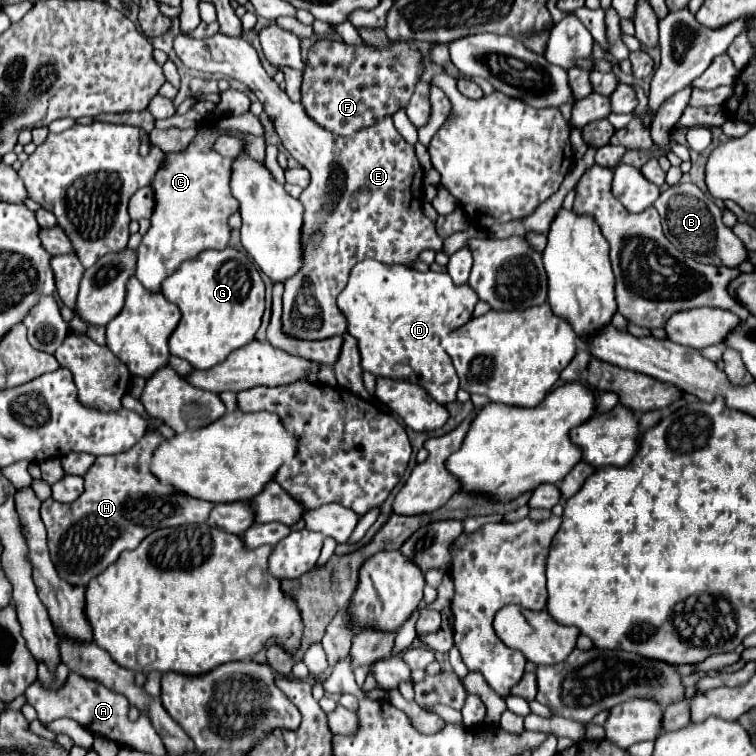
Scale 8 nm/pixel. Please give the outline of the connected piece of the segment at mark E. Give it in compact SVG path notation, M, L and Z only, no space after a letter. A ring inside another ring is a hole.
M217 33L217 35L209 37L209 39L193 39L193 37L187 37L187 35L179 35L179 37L175 39L175 51L177 51L177 57L179 57L189 69L205 71L205 73L217 73L217 75L223 75L223 77L229 75L229 77L233 77L233 79L245 83L245 85L257 95L257 99L263 103L265 113L273 119L275 131L277 131L277 135L279 135L283 147L289 151L290 155L293 155L293 157L299 161L299 165L303 165L303 167L311 173L311 183L309 183L309 187L307 187L307 189L301 193L301 197L299 197L299 201L301 201L303 207L305 207L305 213L303 213L303 227L301 227L301 259L303 259L303 265L301 265L301 269L299 269L293 277L289 277L289 279L285 281L285 293L283 293L283 317L281 317L281 325L283 325L283 333L285 333L285 335L289 335L289 337L293 337L293 339L301 339L301 341L319 341L319 339L327 339L327 337L335 337L335 335L343 335L343 333L345 333L347 321L345 321L341 309L337 307L337 295L345 289L349 271L351 271L351 267L353 267L357 261L363 261L363 259L371 257L371 259L377 259L377 261L381 261L381 263L403 263L403 265L411 265L411 261L415 261L417 255L419 255L423 249L443 249L443 239L437 235L435 223L433 223L431 219L427 219L427 217L423 215L423 209L421 209L421 205L423 205L423 193L421 193L421 191L423 191L423 169L421 169L421 165L419 165L419 159L415 157L413 145L409 145L409 143L399 135L399 131L393 127L391 117L383 117L379 123L375 123L375 125L371 125L371 127L365 127L365 129L359 129L359 131L357 131L355 135L351 135L351 137L341 137L341 135L335 135L335 133L327 131L327 129L321 127L317 121L313 121L313 119L307 115L307 111L303 109L301 103L289 101L287 93L285 93L283 89L279 89L279 85L265 73L265 69L263 69L263 65L261 65L261 61L259 61L257 51L255 51L245 39L241 39L241 37L235 37L235 39L233 39L233 37L225 37L225 35L221 35L221 33ZM311 297L313 297L315 303L321 307L321 315L319 315L319 317L313 317Z

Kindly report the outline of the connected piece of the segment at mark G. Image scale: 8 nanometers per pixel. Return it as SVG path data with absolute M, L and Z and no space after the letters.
M225 247L221 251L205 249L203 253L199 253L199 257L185 261L177 269L177 273L173 273L169 279L163 281L161 293L165 295L167 301L175 303L181 309L181 321L169 337L171 355L189 361L195 369L211 369L213 365L219 365L221 361L225 361L227 355L233 353L235 349L251 343L255 339L255 333L261 325L263 311L265 311L263 279L253 259L247 253L237 251L233 247Z

